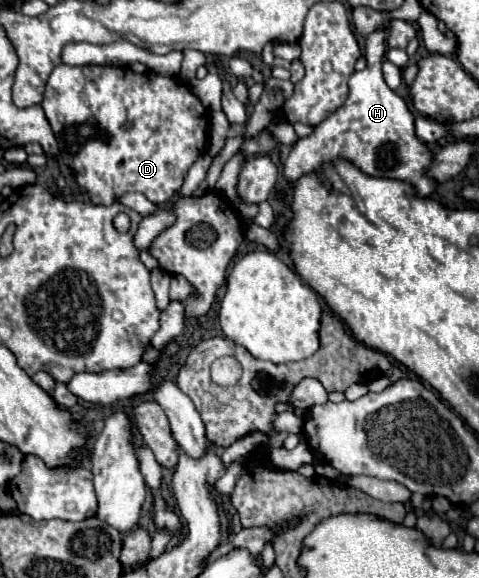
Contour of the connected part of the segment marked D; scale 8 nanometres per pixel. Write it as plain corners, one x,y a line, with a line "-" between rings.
62,63
54,67
48,77
42,109
60,145
58,161
66,163
78,173
78,185
84,187
92,195
92,201
98,205
110,205
118,199
118,195
128,191
144,193
156,205
166,203
182,187
186,171
194,159
206,151
208,111
178,77
172,81
170,77
158,75
154,71
138,75
128,67
76,67

